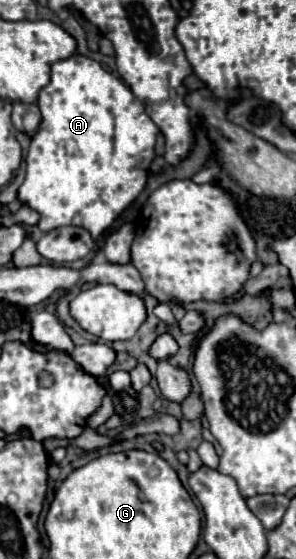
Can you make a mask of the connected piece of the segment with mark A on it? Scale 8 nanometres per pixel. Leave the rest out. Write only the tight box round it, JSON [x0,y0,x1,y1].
[19,55,159,237]

